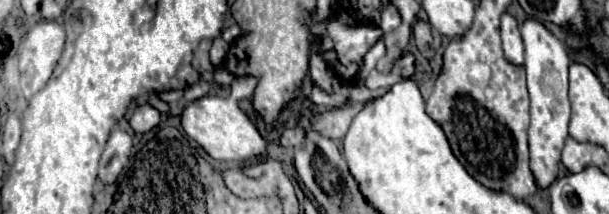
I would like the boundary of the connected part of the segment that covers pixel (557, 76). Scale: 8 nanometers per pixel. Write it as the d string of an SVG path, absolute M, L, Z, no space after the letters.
M525 19L521 23L521 35L525 43L525 71L527 89L531 97L531 125L529 125L529 159L535 183L539 189L547 189L559 175L561 149L567 139L567 125L571 117L571 105L567 97L567 69L569 55L565 45L537 19Z

